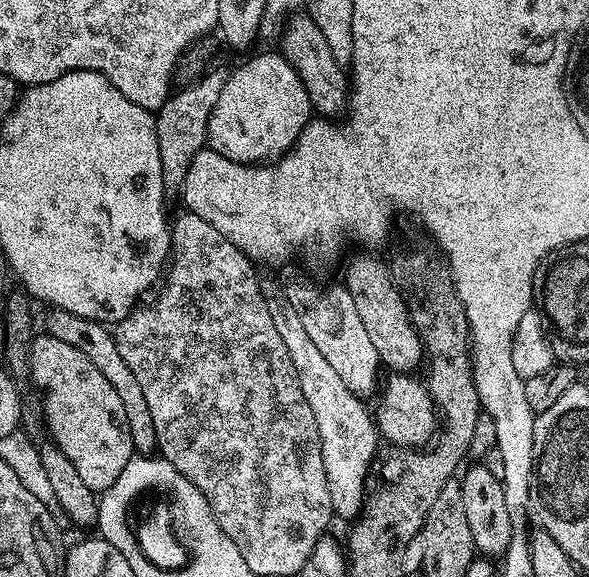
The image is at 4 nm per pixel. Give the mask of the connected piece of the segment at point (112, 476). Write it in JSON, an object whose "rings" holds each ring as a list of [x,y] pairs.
{"rings":[[[44,332],[38,333],[31,344],[29,378],[41,389],[43,422],[53,433],[52,445],[75,464],[87,488],[95,492],[111,488],[119,480],[119,472],[135,457],[127,411],[111,388],[111,380],[79,348]]]}

